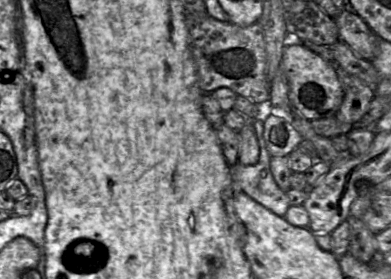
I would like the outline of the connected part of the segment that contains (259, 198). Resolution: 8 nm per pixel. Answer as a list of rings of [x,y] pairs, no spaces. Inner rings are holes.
[[[263,115],[252,121],[259,144],[259,160],[254,165],[242,165],[237,162],[230,166],[231,179],[237,191],[243,191],[276,215],[285,218],[291,205],[286,193],[275,182],[270,169],[271,155],[263,137]]]

